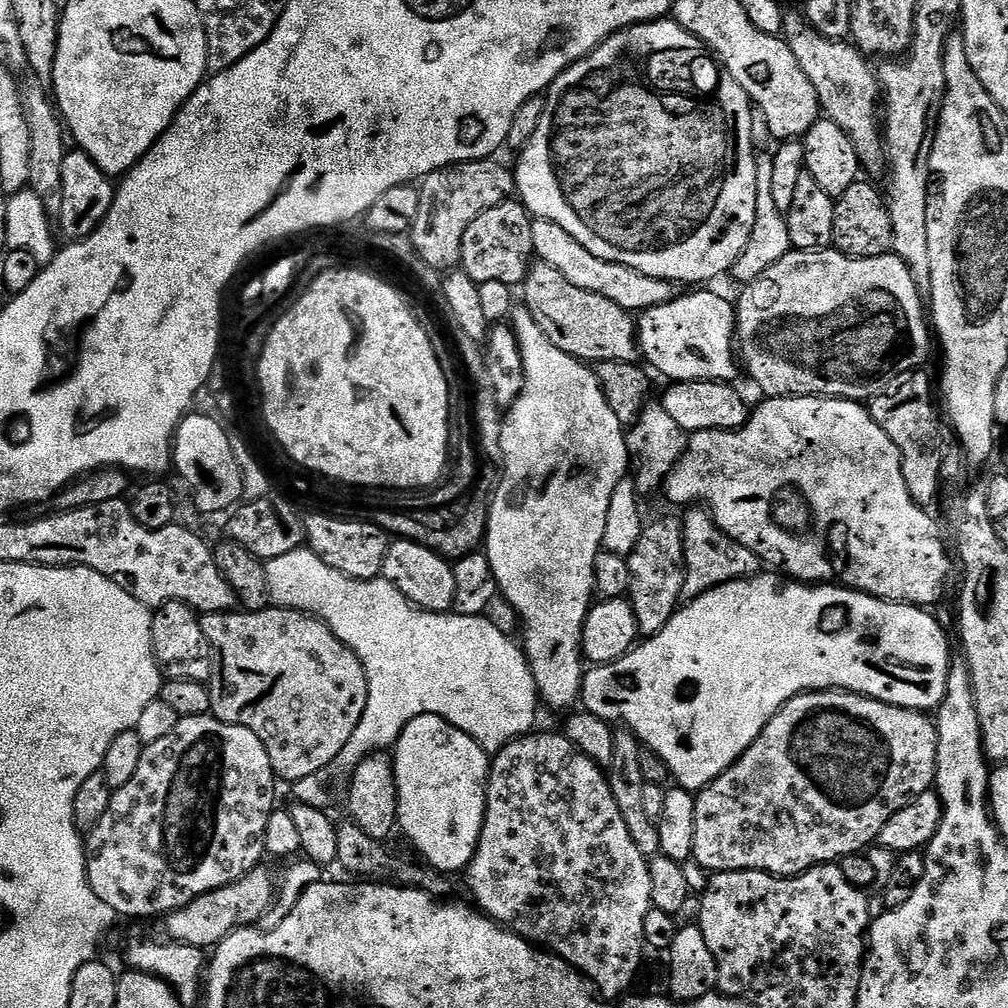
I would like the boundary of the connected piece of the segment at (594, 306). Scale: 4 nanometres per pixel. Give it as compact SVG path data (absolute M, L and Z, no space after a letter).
M543 262L531 265L528 276L522 283L524 290L523 307L530 308L538 326L566 354L575 360L585 362L626 362L635 364L641 359L641 342L638 339L638 324L633 313L627 312L618 302L610 302L610 298L602 298L602 294L594 294L594 290L582 290L582 286L574 286L574 282L566 282L565 276L554 266Z

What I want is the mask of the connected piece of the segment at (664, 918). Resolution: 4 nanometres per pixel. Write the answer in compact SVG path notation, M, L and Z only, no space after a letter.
M657 908L646 914L646 930L644 943L649 949L672 948L668 956L668 988L677 1001L687 1002L703 996L711 996L717 991L718 962L714 962L714 954L710 954L710 946L706 946L706 938L699 926L680 928L676 925L677 917L671 912L663 912Z

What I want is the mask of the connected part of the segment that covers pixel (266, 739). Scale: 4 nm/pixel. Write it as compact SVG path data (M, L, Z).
M269 606L261 612L210 612L200 616L200 625L216 657L216 671L210 681L211 715L227 724L246 726L246 730L258 734L281 781L310 778L310 774L318 774L318 770L330 766L342 754L342 746L350 742L350 734L362 722L362 710L366 710L368 701L368 679L354 650L346 647L323 620L297 608Z

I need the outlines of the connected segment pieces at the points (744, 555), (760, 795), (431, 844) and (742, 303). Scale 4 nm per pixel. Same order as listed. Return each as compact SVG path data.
M692 506L685 512L688 512L685 516L682 516L682 523L684 525L683 599L685 601L697 600L702 594L706 594L726 582L744 580L747 576L761 575L762 561L758 558L758 554L754 554L754 550L746 550L746 546L742 546L742 542L734 542L734 538L726 535L725 532L716 525L716 521L712 518L712 513L709 512L707 508L703 506Z
M829 690L827 692L803 692L801 696L790 698L790 702L786 702L786 706L782 706L782 710L778 710L778 714L774 714L774 718L770 718L768 725L762 730L762 734L758 734L758 738L754 738L754 742L743 752L740 757L727 768L717 780L712 780L707 786L701 788L695 793L696 809L694 810L694 844L691 859L695 863L703 866L705 873L715 874L717 872L768 872L772 876L801 876L803 872L808 872L811 868L816 868L820 864L831 864L839 862L846 856L854 856L863 853L865 850L873 847L879 841L882 834L882 826L886 826L886 822L890 822L890 818L894 818L894 814L898 814L898 810L902 810L902 806L906 806L914 798L918 798L918 794L929 791L936 782L936 759L938 758L938 734L936 733L936 725L925 713L913 712L910 708L899 708L893 704L883 704L880 700L872 700L869 696L860 696L856 692L846 692L843 690Z
M419 716L402 730L394 749L399 831L412 840L427 863L445 874L460 874L474 858L484 825L488 801L489 753L470 734L455 728L441 716Z
M793 250L787 252L770 270L758 274L750 284L743 285L744 293L740 301L735 301L736 309L736 334L739 347L742 349L742 364L748 367L748 376L764 391L768 398L778 396L830 396L841 400L854 400L857 402L871 401L872 397L879 396L889 387L891 382L899 381L909 374L923 369L928 355L934 348L934 332L930 327L929 317L926 315L926 300L920 297L921 285L916 283L911 270L906 266L902 257L895 254L887 256L875 256L874 258L862 258L847 256L835 250L821 250L819 252L801 252Z

